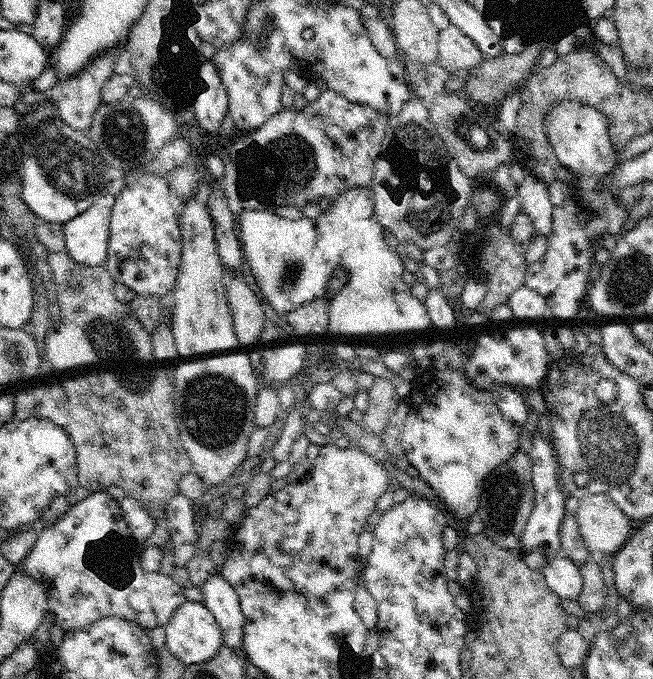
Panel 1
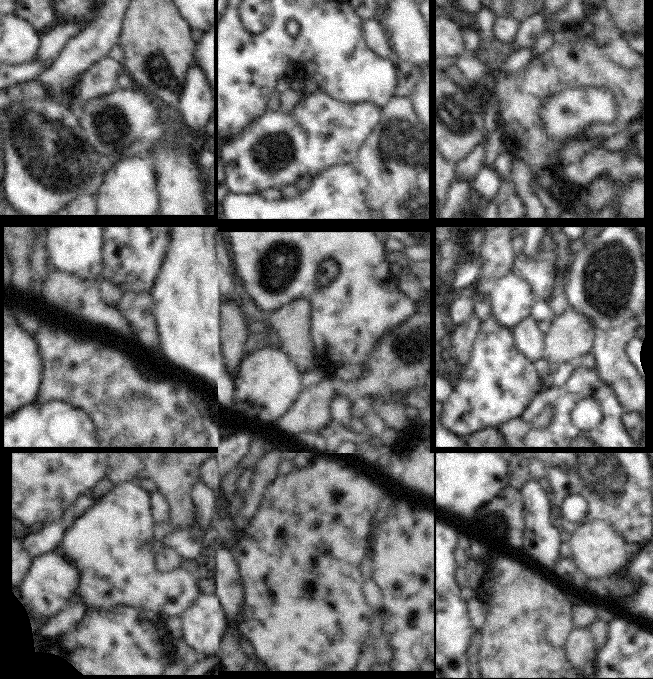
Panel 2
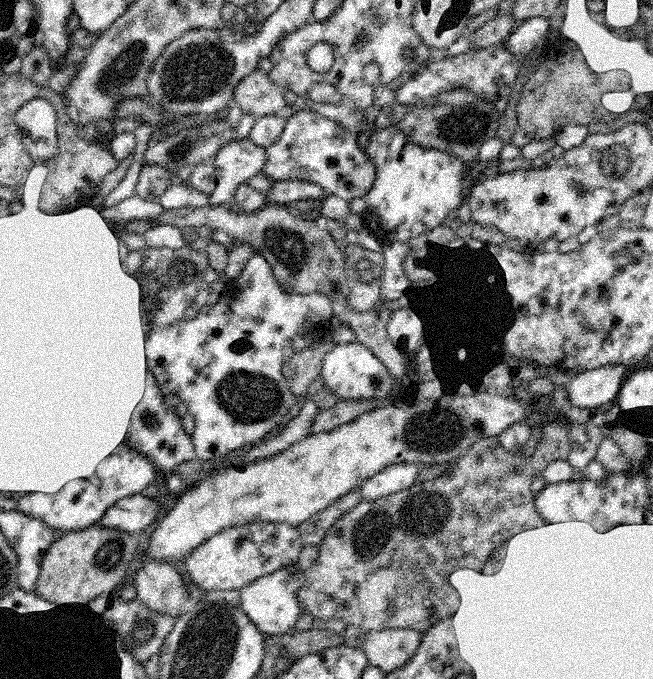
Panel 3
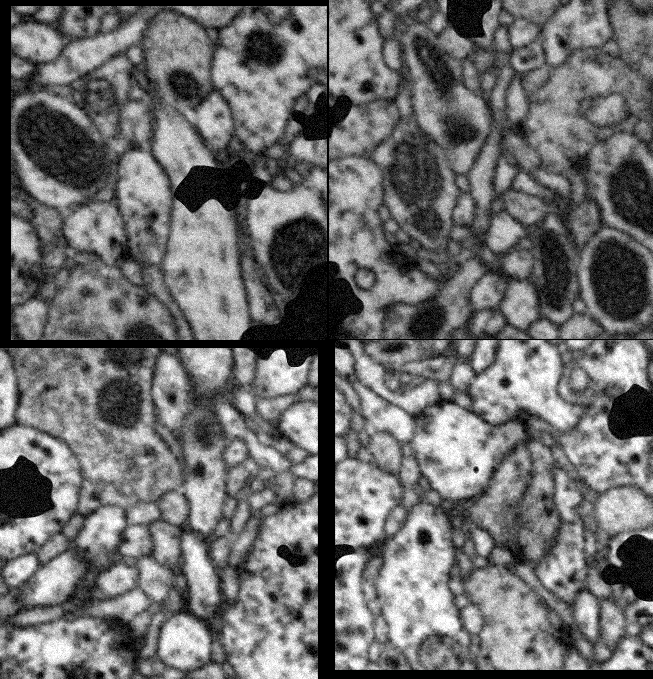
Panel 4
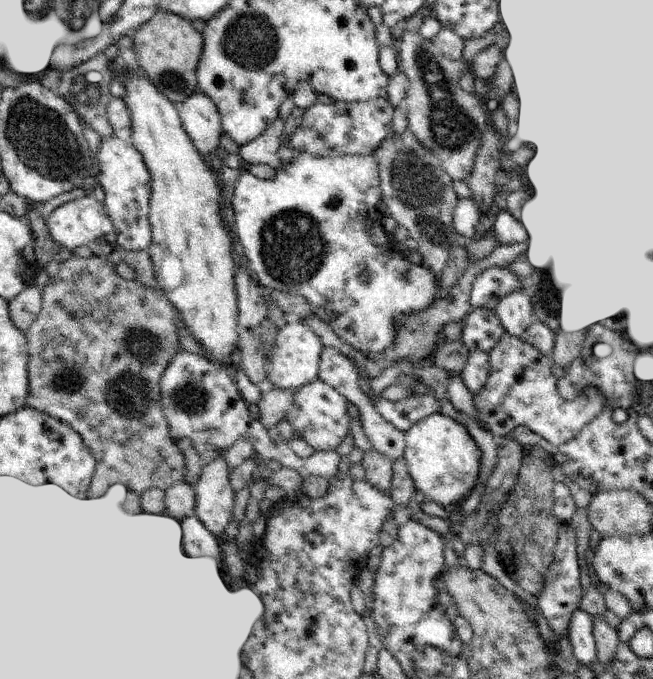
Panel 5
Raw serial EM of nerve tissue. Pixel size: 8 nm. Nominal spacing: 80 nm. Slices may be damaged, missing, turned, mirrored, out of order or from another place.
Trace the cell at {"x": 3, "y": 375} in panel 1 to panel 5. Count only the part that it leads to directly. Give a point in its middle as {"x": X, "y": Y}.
{"x": 25, "y": 309}

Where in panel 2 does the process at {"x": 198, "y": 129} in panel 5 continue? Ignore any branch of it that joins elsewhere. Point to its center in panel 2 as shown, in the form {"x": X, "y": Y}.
{"x": 197, "y": 104}

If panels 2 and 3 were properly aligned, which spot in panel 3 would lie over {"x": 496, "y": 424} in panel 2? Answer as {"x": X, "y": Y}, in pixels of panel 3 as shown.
{"x": 349, "y": 141}

